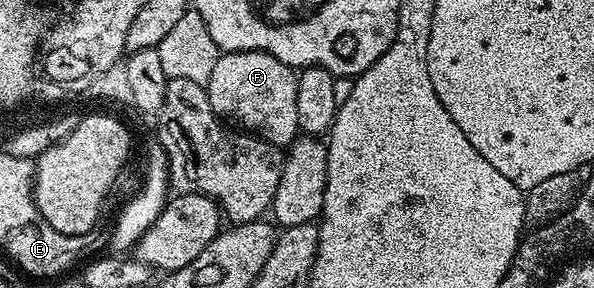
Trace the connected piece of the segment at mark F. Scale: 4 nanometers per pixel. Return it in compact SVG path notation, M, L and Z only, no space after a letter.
M249 50L246 53L219 55L205 88L214 114L226 120L236 120L243 129L255 132L274 146L289 147L299 135L297 73L270 53Z

